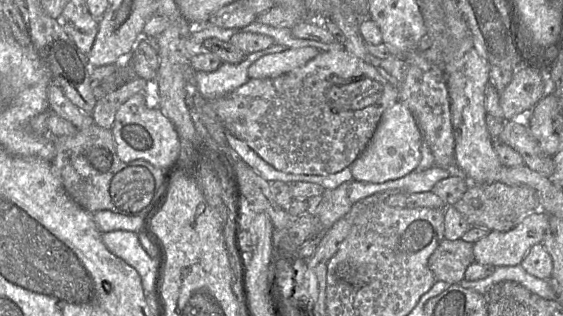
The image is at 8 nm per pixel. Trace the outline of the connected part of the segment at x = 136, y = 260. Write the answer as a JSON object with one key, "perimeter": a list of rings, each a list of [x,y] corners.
{"perimeter":[[[115,230],[102,233],[105,246],[139,273],[145,292],[155,291],[156,258],[143,248],[138,233]]]}

